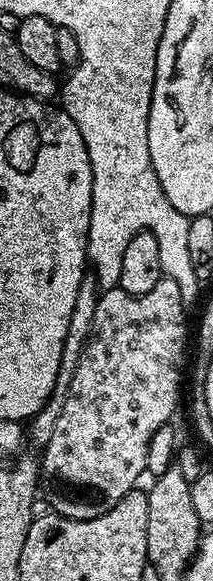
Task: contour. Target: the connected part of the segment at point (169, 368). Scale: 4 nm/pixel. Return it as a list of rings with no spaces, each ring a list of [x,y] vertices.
[[[164,277],[157,281],[154,289],[149,289],[149,293],[144,295],[130,295],[125,293],[119,286],[106,288],[100,294],[97,313],[93,313],[93,325],[91,326],[91,336],[87,338],[87,343],[83,346],[81,361],[77,361],[77,373],[73,373],[73,381],[69,385],[69,393],[65,405],[61,409],[61,417],[57,417],[57,425],[53,429],[53,437],[49,437],[47,446],[41,451],[41,471],[44,476],[52,475],[55,479],[60,479],[63,483],[68,483],[71,487],[84,487],[87,491],[96,491],[101,498],[107,499],[108,504],[116,503],[125,493],[136,490],[139,478],[144,478],[147,466],[145,457],[149,454],[149,441],[161,425],[172,422],[171,414],[175,411],[175,406],[179,403],[179,386],[183,383],[183,350],[187,347],[187,311],[181,289],[177,281]]]

